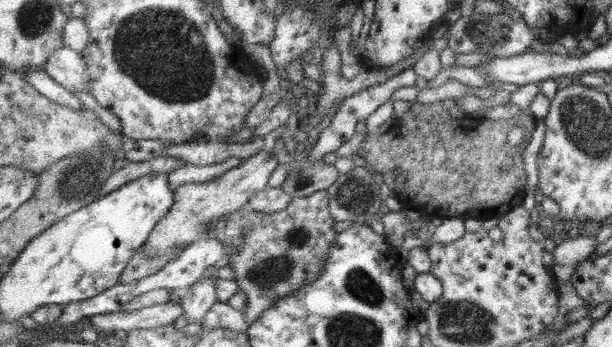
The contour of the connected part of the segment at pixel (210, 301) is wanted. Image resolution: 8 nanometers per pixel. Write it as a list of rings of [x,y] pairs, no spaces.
[[[206,277],[185,289],[181,305],[183,306],[183,316],[188,323],[202,320],[208,314],[208,310],[219,301],[217,299],[219,280],[219,278]]]

